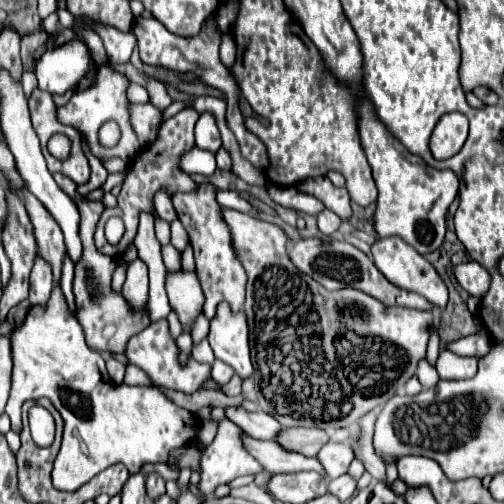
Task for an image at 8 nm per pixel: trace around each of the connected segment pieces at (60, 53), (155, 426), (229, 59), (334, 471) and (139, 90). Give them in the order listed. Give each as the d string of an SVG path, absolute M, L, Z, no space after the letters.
M72 40L64 46L52 46L36 66L38 88L50 94L64 94L78 86L90 66L92 58L84 42Z
M56 288L56 302L50 302L48 308L36 308L28 310L24 322L12 332L12 388L10 388L10 398L6 404L6 414L12 420L12 430L6 433L6 440L12 452L16 454L21 446L20 436L15 432L20 432L22 422L20 422L20 408L22 402L26 400L36 400L36 398L50 398L54 408L60 412L64 420L64 434L62 434L62 446L54 462L52 470L52 482L58 490L68 490L74 492L82 484L86 484L90 478L106 470L108 466L120 462L124 464L130 472L140 472L144 462L166 462L170 450L186 446L192 442L192 438L198 434L198 422L190 412L184 408L176 406L170 398L166 398L158 388L154 386L114 386L106 366L102 362L100 352L88 348L84 342L84 332L78 320L70 314L68 304L64 300L64 294L60 288Z
M230 32L222 34L222 44L220 44L220 58L224 64L232 64L234 62L234 54L236 54L236 46L234 46L234 38Z
M328 442L318 454L316 458L320 460L324 472L328 478L338 478L342 474L346 474L350 462L354 460L354 454L352 454L352 448L348 444L334 444L334 442Z
M132 82L128 84L126 96L128 96L128 102L140 102L140 104L148 102L148 92L146 92L142 86L138 86L138 84L132 84Z

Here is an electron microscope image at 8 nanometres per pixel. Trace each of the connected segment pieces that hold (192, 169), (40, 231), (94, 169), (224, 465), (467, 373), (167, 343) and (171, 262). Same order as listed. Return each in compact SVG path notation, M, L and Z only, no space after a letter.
M194 148L194 150L190 150L190 152L186 152L186 154L182 156L180 168L182 168L184 172L188 172L188 174L210 176L210 174L214 174L214 170L216 170L216 158L214 158L212 152Z
M26 188L22 190L22 198L24 198L26 210L30 214L30 220L34 224L38 252L40 252L40 256L44 256L44 260L48 260L48 264L52 264L52 276L54 276L54 288L56 288L56 286L60 286L62 262L66 256L62 232L60 232L58 224L52 220L52 216L48 214L48 210L32 194L28 194Z
M82 139L81 145L83 152L89 161L89 165L91 168L91 177L87 183L78 186L77 191L81 195L86 195L88 192L100 188L100 186L106 181L109 174L102 165L101 161L93 156L89 151L87 143L84 139Z
M222 418L218 422L218 434L214 438L214 442L202 452L200 456L200 482L198 482L198 492L208 498L210 494L214 494L214 490L220 486L220 484L228 484L232 482L234 478L238 476L246 476L246 474L258 474L262 472L262 466L244 450L242 446L242 440L240 440L240 434L242 430L232 424L230 420Z
M444 350L438 356L436 370L444 380L460 380L460 378L472 378L476 374L476 364L478 358L464 358L450 350Z
M158 320L158 322L150 324L148 328L144 328L142 332L138 332L136 336L132 336L126 344L124 356L126 356L128 364L142 368L154 386L162 386L168 390L180 390L184 394L192 394L210 378L210 366L208 364L198 364L194 358L190 358L186 366L178 364L178 358L176 358L178 348L174 344L174 338L168 332L166 320Z
M171 244L162 246L163 262L170 272L181 269L181 254Z

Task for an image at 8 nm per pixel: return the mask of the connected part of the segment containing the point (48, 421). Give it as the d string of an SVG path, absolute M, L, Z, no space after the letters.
M30 412L30 430L38 446L50 446L54 440L54 420L48 412Z

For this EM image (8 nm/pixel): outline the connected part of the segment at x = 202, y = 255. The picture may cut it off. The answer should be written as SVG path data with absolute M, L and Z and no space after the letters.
M200 184L196 192L176 194L172 198L172 204L178 214L178 220L184 222L190 244L194 248L196 274L200 278L200 284L202 284L202 290L206 296L204 316L208 320L212 320L212 316L216 316L216 308L220 302L228 302L232 312L240 312L244 306L246 272L244 272L240 260L236 258L236 252L232 248L230 230L220 216L220 204L216 202L216 188L210 184Z

